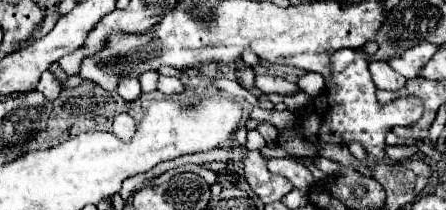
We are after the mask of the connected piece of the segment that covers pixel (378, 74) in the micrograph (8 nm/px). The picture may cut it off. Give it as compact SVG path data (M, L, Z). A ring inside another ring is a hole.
M370 61L370 73L372 73L374 85L384 91L398 91L406 83L406 79L384 61Z

